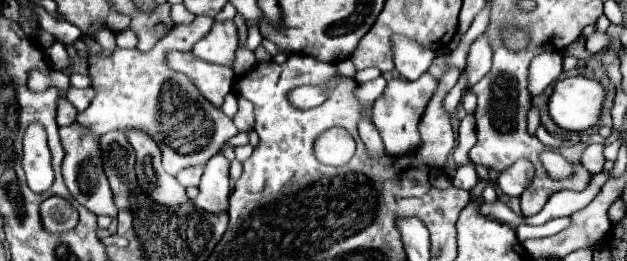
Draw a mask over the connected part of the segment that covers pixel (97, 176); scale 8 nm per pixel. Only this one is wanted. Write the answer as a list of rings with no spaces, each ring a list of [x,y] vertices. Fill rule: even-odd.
[[[74,122],[74,124],[66,126],[66,128],[60,128],[60,138],[62,138],[62,146],[66,150],[66,156],[64,156],[64,162],[62,162],[62,174],[64,174],[64,182],[66,182],[68,190],[70,190],[70,194],[80,204],[84,204],[88,210],[92,210],[94,214],[98,214],[98,216],[106,214],[106,216],[114,218],[118,214],[118,208],[116,208],[116,204],[112,200],[112,190],[110,190],[108,178],[106,178],[104,168],[102,168],[100,144],[98,144],[100,136],[96,136],[88,128],[80,126],[78,122]]]

